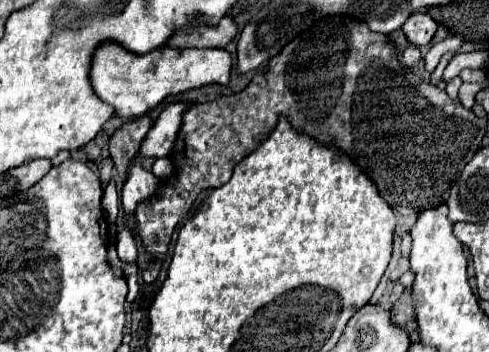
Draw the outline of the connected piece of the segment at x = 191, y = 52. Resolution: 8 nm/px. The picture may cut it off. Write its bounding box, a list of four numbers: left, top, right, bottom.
[89,40,231,118]

